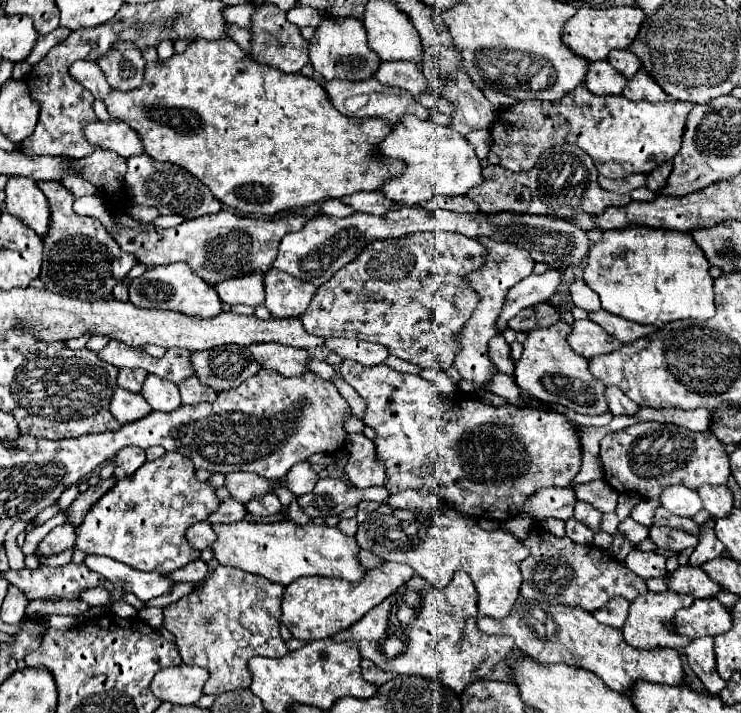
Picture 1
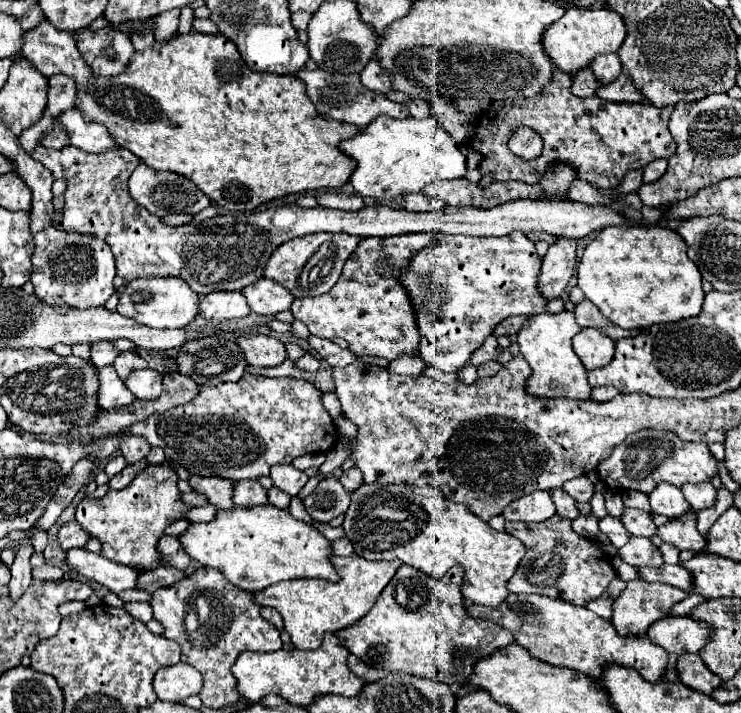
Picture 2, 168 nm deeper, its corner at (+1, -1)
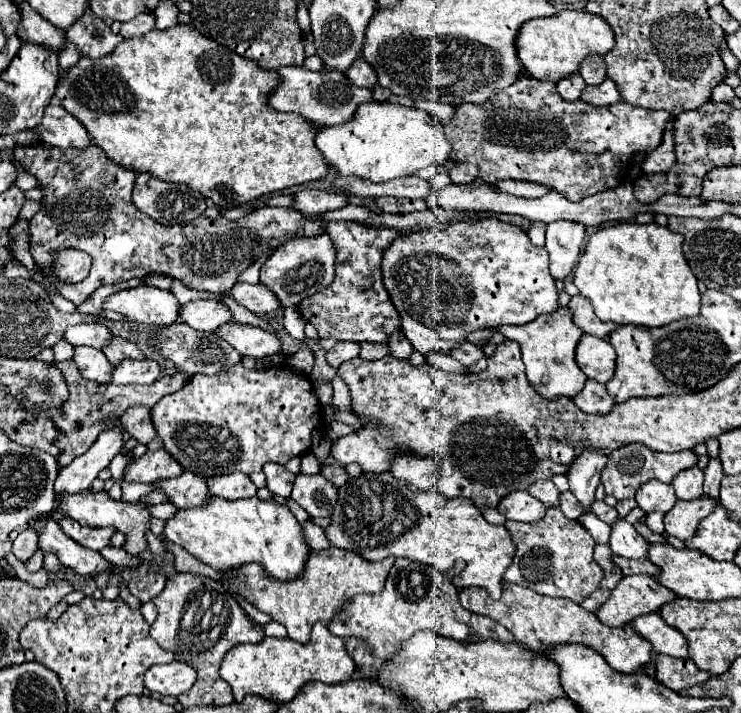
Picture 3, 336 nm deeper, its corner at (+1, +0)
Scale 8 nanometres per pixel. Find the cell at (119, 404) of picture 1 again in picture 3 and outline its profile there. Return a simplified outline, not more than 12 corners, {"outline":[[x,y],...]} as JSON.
{"outline":[[76,347],[74,363],[96,383],[110,383],[114,365],[100,349]]}

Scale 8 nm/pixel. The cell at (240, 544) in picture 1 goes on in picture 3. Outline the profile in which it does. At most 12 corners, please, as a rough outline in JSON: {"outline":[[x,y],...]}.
{"outline":[[212,497],[164,537],[216,571],[302,577],[312,553],[286,505]]}

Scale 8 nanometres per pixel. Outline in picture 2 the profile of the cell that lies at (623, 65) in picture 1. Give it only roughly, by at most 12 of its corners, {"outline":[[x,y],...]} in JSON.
{"outline":[[600,54],[590,70],[600,84],[622,72],[618,54]]}

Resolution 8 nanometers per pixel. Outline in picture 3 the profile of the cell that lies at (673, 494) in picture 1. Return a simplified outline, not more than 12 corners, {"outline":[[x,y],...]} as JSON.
{"outline":[[650,481],[636,491],[646,513],[668,513],[676,503],[672,485]]}

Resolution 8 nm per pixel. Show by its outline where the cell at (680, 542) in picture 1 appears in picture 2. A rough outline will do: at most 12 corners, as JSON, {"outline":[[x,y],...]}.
{"outline":[[696,512],[658,526],[662,542],[678,550],[700,552]]}

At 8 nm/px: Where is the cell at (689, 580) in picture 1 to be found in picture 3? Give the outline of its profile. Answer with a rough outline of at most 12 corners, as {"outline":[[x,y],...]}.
{"outline":[[616,557],[624,575],[658,577],[658,567],[650,559]]}

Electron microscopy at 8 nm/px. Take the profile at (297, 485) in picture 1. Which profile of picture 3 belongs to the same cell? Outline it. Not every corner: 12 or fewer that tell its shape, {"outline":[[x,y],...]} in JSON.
{"outline":[[266,463],[266,487],[288,499],[296,475],[284,465]]}

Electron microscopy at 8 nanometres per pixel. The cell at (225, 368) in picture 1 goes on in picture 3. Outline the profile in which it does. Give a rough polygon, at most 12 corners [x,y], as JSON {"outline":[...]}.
{"outline":[[174,323],[156,351],[178,371],[218,375],[242,355],[214,333]]}

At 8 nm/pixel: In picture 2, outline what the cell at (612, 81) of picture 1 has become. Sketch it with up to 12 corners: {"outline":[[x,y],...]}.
{"outline":[[588,68],[572,76],[570,92],[578,98],[594,96],[600,84]]}

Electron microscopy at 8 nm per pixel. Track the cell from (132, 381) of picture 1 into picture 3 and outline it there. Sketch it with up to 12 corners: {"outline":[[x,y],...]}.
{"outline":[[114,337],[102,351],[118,365],[126,359],[146,359],[128,339]]}

